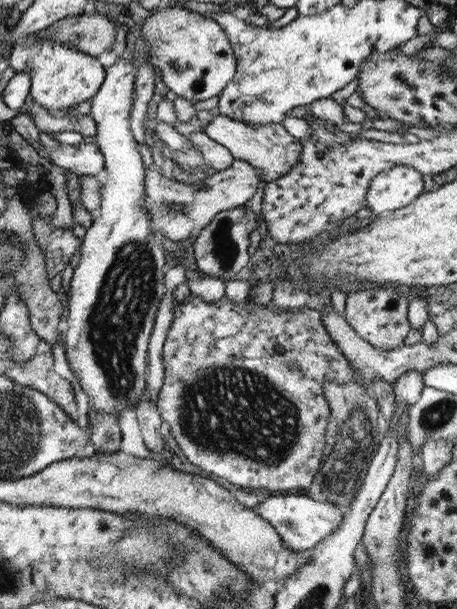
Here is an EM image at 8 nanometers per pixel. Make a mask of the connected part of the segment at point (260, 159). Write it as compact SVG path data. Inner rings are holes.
M219 114L212 118L201 132L215 143L223 145L226 150L229 150L233 159L245 160L247 164L257 168L262 179L261 184L276 180L285 172L288 172L289 168L296 164L301 149L300 142L297 142L295 137L291 137L279 123L251 126L251 124L237 122Z

